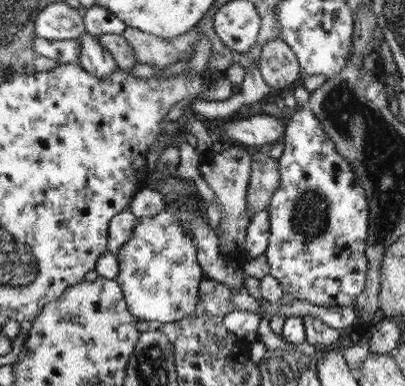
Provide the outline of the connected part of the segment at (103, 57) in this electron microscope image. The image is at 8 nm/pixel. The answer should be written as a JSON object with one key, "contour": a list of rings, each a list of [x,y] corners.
{"contour":[[[85,32],[78,40],[81,43],[79,64],[85,70],[103,78],[103,76],[109,76],[117,68],[111,53],[103,47],[101,42],[97,41],[94,35]]]}

